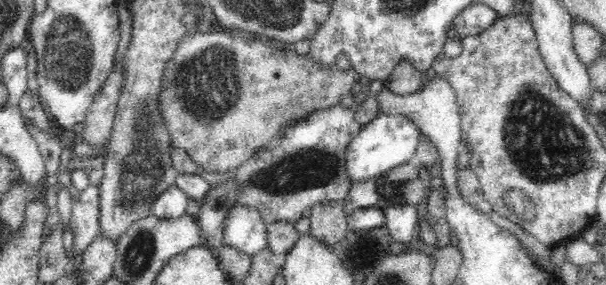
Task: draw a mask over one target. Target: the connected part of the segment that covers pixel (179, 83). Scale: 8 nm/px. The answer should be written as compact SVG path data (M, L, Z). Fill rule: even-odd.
M192 31L179 40L175 52L164 66L158 97L159 115L162 115L175 147L186 151L191 160L207 172L224 173L249 160L293 122L312 112L335 106L351 93L359 79L360 74L354 67L341 70L335 64L331 67L318 66L310 53L298 55L287 43L277 45L258 36L237 32L231 36L230 32L223 31Z

